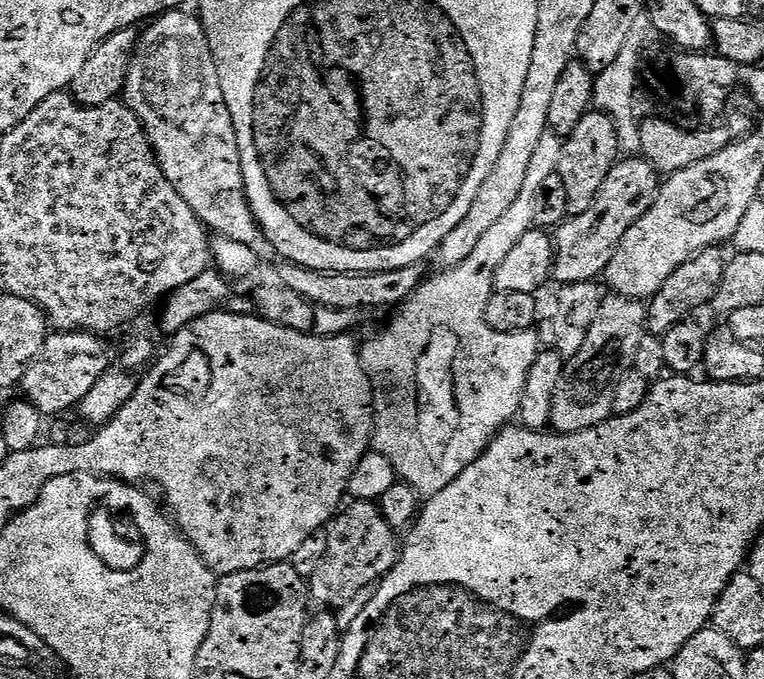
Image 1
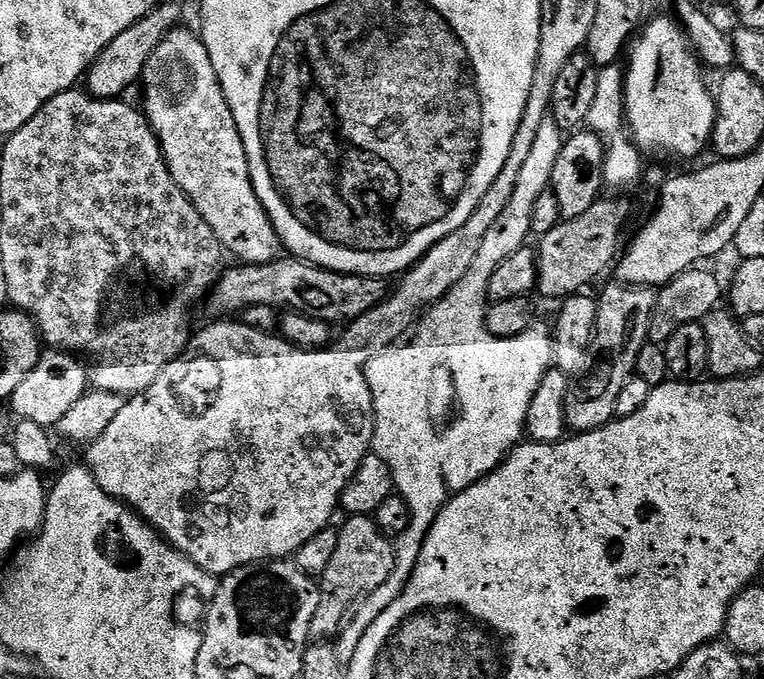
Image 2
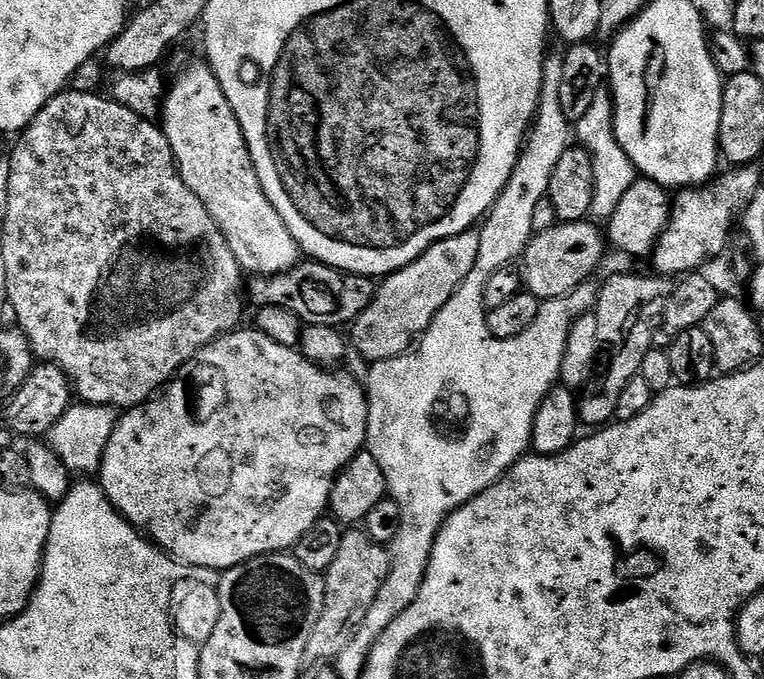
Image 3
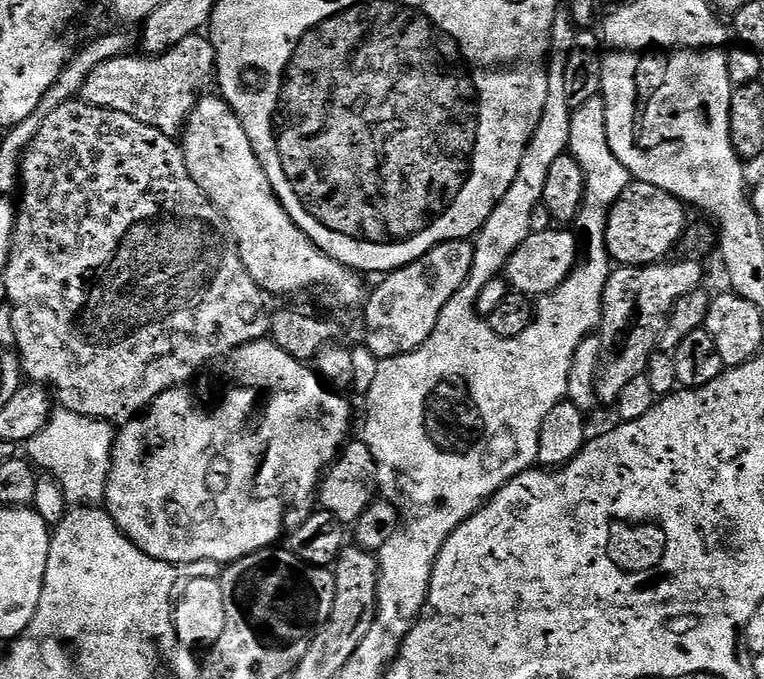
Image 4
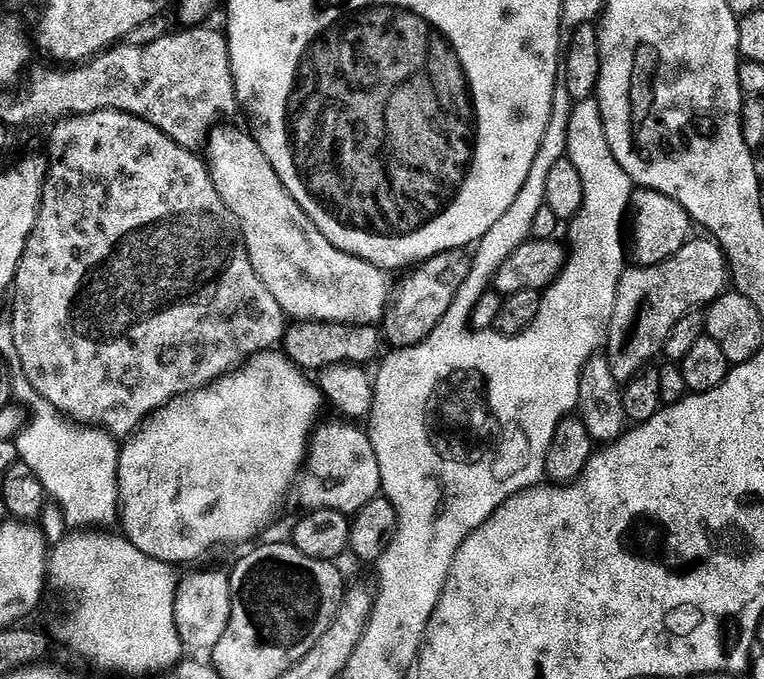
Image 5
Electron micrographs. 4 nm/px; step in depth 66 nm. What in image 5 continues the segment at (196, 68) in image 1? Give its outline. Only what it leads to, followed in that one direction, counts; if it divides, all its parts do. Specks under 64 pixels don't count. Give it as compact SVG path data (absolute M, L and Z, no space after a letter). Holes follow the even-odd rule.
M213 127L206 137L208 173L222 202L240 224L248 257L258 278L262 278L262 286L274 294L274 302L282 306L285 317L293 321L379 325L390 299L389 273L333 246L290 198L256 139L247 131L220 127Z

